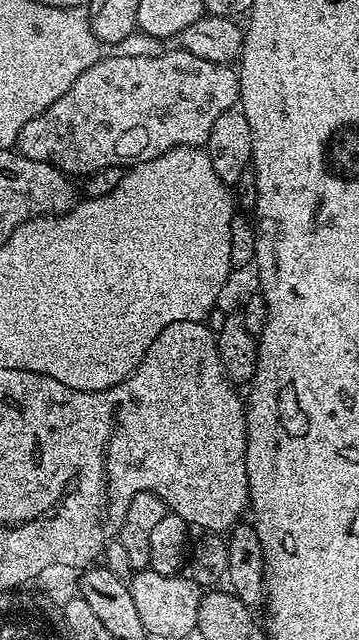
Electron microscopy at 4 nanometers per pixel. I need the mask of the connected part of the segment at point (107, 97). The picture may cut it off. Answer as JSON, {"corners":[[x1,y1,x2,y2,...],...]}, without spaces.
{"corners":[[173,48,167,54,154,54,151,58,145,58,142,54,118,54,115,58,99,57,98,61,93,62,86,71,82,71,80,76,76,77,75,82,59,99,42,114,37,115,34,119,29,120,21,128,16,143,18,153,28,156,32,160,40,160,52,164,56,169,62,171,67,176,87,176,96,172,100,168,107,168,118,165,123,168,137,166,140,162,147,162,164,152,174,149,175,146,197,146,201,147,210,139,212,124,224,112,235,109,238,97,238,72,233,65,224,62,209,62,200,60,200,56,192,56,192,52,181,48]]}

